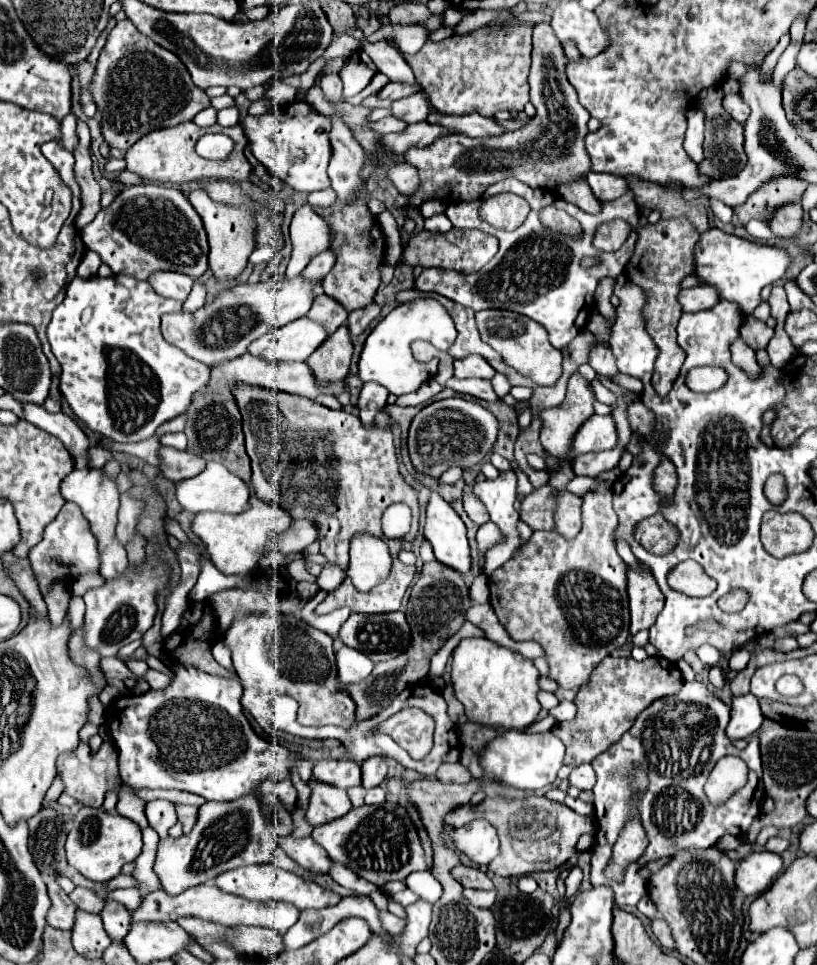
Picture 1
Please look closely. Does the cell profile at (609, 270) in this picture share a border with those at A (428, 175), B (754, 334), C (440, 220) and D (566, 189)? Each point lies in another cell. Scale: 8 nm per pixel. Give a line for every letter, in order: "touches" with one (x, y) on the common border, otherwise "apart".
A: touches (498, 182)
B: apart
C: touches (449, 219)
D: touches (577, 206)

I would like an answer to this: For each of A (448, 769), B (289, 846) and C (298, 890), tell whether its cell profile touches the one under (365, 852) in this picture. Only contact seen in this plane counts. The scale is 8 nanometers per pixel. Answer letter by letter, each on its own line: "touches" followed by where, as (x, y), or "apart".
A: apart
B: touches (320, 846)
C: apart

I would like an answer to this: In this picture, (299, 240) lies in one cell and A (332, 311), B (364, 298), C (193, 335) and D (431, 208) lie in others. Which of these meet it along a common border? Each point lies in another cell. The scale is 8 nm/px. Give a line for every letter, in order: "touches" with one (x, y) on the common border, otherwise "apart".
A: apart
B: touches (328, 225)
C: touches (293, 275)
D: apart

